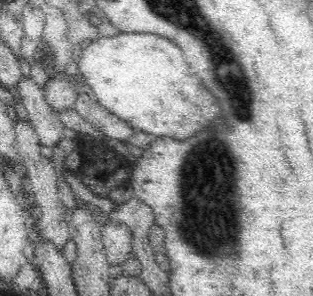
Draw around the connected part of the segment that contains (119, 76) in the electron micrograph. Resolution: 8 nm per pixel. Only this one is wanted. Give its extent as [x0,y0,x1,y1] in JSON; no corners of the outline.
[77,32,220,139]

